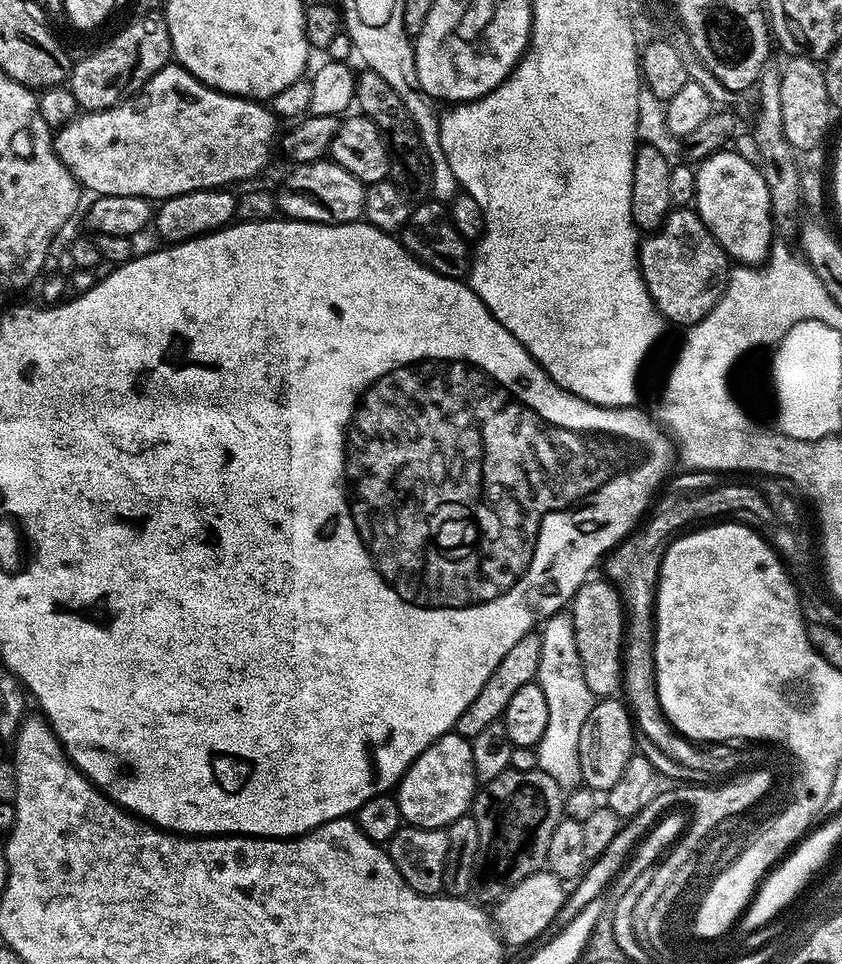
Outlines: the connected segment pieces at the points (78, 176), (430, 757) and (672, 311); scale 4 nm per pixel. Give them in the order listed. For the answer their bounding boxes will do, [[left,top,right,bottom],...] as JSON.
[[54,62,278,202],[394,730,477,830],[638,206,730,326]]

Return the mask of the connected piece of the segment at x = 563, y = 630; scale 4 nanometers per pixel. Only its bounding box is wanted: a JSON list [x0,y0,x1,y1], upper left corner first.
[535,610,598,790]

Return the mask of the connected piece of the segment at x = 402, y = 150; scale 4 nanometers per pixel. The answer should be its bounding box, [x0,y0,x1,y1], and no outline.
[354,70,432,190]

